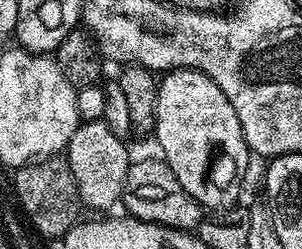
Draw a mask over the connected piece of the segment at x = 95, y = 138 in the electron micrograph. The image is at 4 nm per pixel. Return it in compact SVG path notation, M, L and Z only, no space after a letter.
M102 120L98 122L81 122L76 127L74 136L70 136L66 147L66 157L70 164L70 172L74 172L74 184L78 184L81 203L85 207L93 206L96 212L104 212L107 206L121 201L130 157L125 139L114 136L110 128Z

